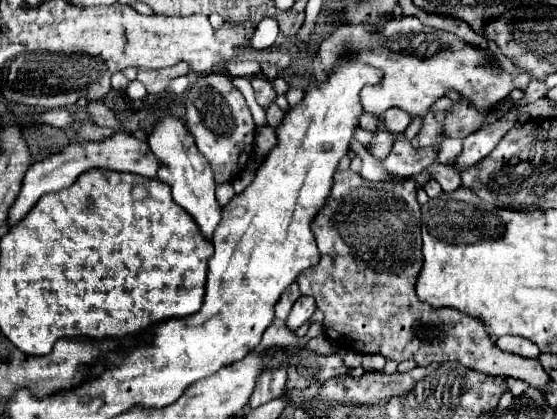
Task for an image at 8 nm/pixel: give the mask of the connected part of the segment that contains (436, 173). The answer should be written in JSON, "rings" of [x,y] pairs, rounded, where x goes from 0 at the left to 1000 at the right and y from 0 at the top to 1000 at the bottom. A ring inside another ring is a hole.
{"rings":[[[776,389],[776,394],[768,394],[765,418],[772,418],[776,427],[783,427],[783,432],[794,442],[794,451],[801,451],[801,456],[808,456],[808,451],[815,456],[815,451],[826,446],[826,418],[822,418],[822,408],[819,408],[815,399],[808,399],[808,394]]]}

